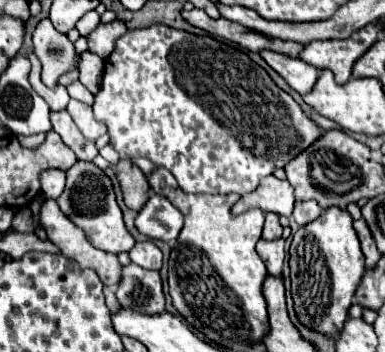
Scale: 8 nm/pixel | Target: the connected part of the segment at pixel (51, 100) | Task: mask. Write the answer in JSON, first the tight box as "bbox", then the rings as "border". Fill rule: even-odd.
{"bbox":[28,55,70,111],"border":[[[28,55],[28,59],[32,61],[32,71],[30,71],[30,83],[32,83],[32,87],[34,87],[34,91],[50,105],[50,109],[52,111],[62,111],[62,109],[66,109],[66,105],[68,105],[68,101],[70,101],[70,95],[68,95],[68,91],[66,91],[66,87],[62,87],[62,85],[56,85],[56,87],[52,87],[52,89],[48,89],[42,81],[40,81],[40,61],[38,61],[38,57],[36,55]]]}

